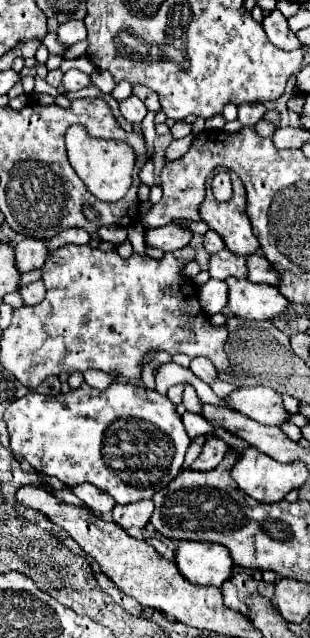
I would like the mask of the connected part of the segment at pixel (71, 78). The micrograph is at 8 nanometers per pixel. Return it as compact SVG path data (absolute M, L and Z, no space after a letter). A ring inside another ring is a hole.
M68 70L62 78L62 86L66 88L66 92L70 90L80 90L80 88L86 88L90 86L90 76L80 72L80 70Z

